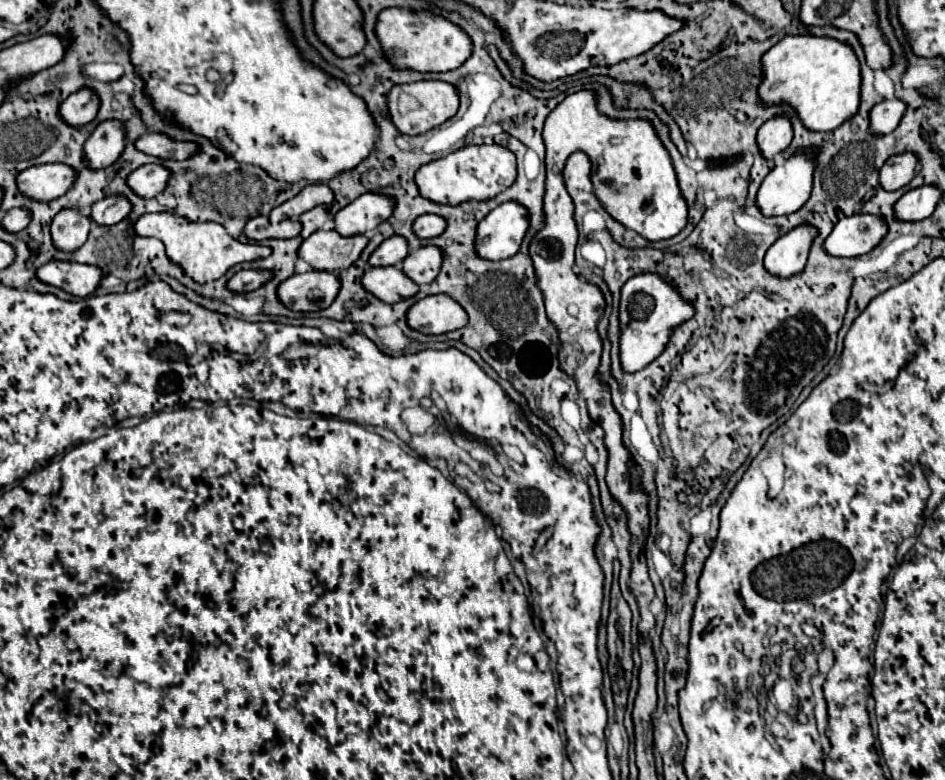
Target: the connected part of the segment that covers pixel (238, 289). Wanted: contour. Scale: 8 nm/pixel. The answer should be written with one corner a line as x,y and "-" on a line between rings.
239,271
227,281
227,289
233,293
249,293
259,289
265,281
269,281
271,273
261,271

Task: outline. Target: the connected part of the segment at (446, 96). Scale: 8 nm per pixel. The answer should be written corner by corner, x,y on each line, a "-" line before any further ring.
417,81
409,85
395,85
387,95
387,107
391,113
391,121
401,135
421,135
439,127
447,119
457,113
459,95
453,85
443,81

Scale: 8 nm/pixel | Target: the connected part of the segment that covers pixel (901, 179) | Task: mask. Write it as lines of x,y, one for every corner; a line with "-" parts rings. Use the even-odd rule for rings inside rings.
913,153
893,155
881,167
879,183
885,191
897,191
913,179
915,169
917,169
917,157
913,157

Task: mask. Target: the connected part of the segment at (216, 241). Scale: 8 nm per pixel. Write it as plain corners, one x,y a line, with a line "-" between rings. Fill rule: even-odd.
147,213
135,221
135,233
139,237
155,237
165,245
167,257
177,263
187,277
195,283
209,283
225,275
233,265
269,257
269,247
259,247
257,243
239,243
221,229
217,223
189,223
173,213

